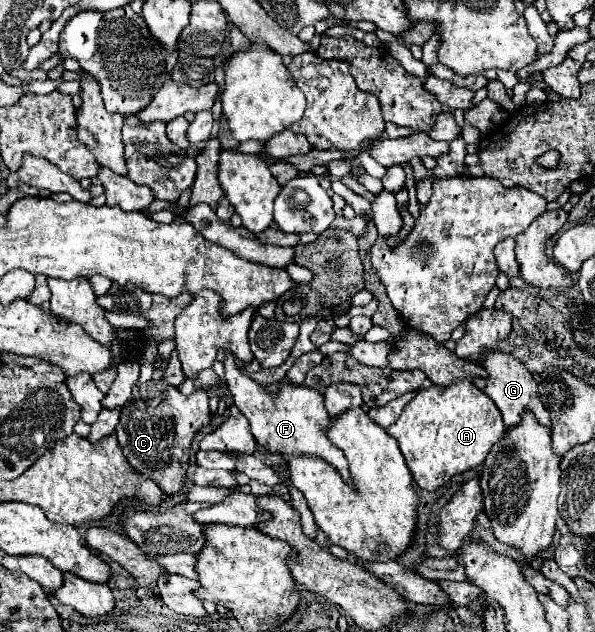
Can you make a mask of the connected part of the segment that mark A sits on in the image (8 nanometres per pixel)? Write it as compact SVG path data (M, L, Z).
M465 379L449 387L433 385L427 391L419 391L387 433L397 441L417 487L435 491L453 475L479 467L491 447L505 435L505 427L493 401Z

